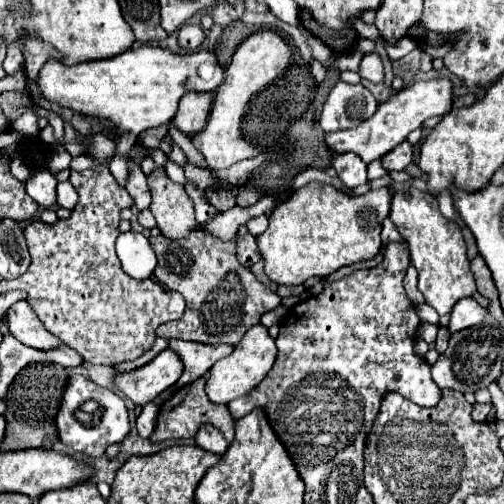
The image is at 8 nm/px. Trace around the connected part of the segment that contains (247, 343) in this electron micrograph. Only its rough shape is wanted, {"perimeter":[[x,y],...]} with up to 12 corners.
{"perimeter":[[263,324],[211,368],[207,396],[227,404],[249,394],[277,358]]}

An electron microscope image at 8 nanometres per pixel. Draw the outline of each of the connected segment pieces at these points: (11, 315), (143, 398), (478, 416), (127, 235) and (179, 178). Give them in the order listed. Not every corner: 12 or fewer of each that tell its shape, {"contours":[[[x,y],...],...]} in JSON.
{"contours":[[[25,300],[7,310],[9,334],[37,350],[61,344]],[[163,350],[149,364],[115,372],[115,386],[137,406],[181,376],[181,360]],[[473,404],[471,416],[476,422],[485,422],[493,404]],[[139,232],[117,238],[117,256],[127,274],[149,278],[155,252]],[[167,162],[167,176],[177,184],[185,184],[183,168]]]}

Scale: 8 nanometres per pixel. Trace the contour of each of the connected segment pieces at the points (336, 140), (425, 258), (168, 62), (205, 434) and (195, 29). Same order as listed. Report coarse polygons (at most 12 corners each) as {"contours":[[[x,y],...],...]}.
{"contours":[[[449,78],[417,80],[357,128],[325,134],[333,152],[385,156],[453,108]],[[397,190],[391,220],[409,242],[425,302],[451,314],[475,294],[461,226],[437,198]],[[131,48],[67,66],[49,58],[43,100],[115,124],[109,168],[123,186],[141,132],[185,92],[213,92],[207,50]],[[201,424],[195,444],[207,452],[223,454],[227,442],[211,424]],[[185,24],[179,30],[179,46],[197,50],[205,32],[199,26]]]}

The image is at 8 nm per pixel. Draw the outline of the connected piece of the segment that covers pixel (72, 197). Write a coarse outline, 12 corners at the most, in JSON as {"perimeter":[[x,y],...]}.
{"perimeter":[[59,182],[57,204],[73,210],[79,194],[71,182]]}

